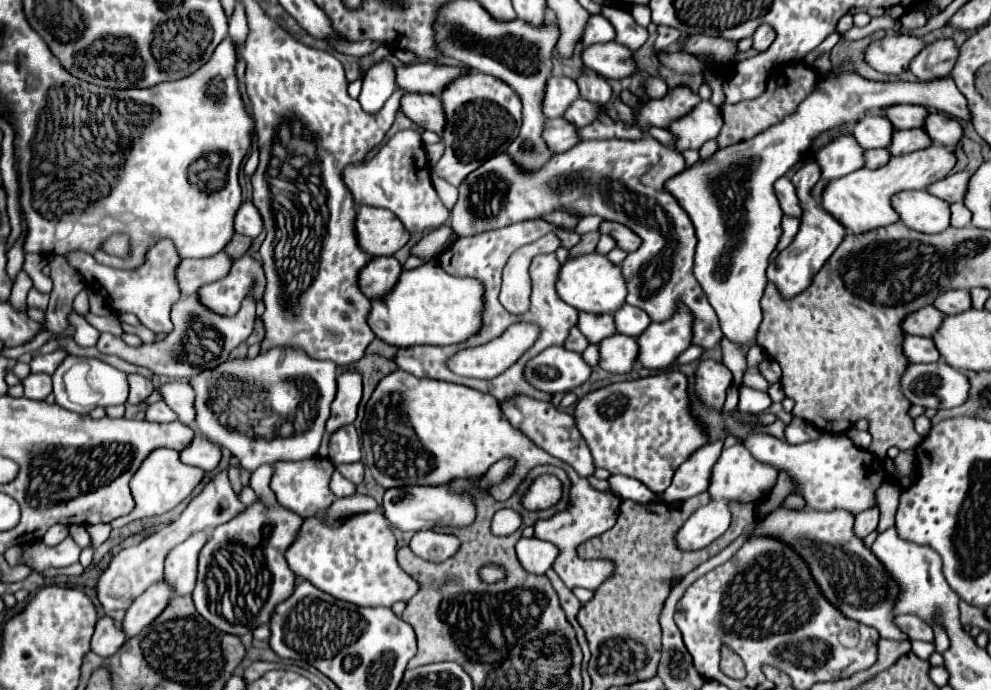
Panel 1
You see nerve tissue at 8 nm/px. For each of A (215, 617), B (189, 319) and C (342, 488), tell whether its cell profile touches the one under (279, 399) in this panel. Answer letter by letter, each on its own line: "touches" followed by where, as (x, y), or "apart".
A: touches (262, 465)
B: touches (208, 368)
C: apart

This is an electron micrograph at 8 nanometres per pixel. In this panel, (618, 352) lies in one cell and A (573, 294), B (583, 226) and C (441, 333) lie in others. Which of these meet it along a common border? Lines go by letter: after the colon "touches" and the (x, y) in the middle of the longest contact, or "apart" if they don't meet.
A: apart
B: apart
C: apart

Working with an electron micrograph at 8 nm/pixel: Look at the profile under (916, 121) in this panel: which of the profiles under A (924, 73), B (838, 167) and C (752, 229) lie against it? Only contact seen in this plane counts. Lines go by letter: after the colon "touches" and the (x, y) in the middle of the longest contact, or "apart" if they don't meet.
A: apart
B: apart
C: touches (906, 103)

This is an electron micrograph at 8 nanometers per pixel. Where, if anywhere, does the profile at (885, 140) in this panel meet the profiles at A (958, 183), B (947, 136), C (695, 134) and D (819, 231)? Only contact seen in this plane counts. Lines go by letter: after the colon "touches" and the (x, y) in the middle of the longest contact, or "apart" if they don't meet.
A: apart
B: apart
C: apart
D: apart

